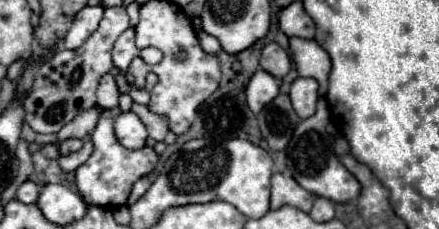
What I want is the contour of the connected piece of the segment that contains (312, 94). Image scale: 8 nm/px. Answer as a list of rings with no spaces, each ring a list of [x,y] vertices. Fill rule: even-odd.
[[[298,77],[290,87],[290,99],[300,119],[312,117],[316,111],[316,101],[318,101],[318,83],[314,79]]]

